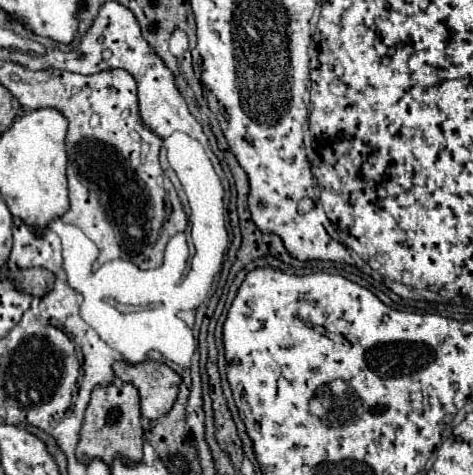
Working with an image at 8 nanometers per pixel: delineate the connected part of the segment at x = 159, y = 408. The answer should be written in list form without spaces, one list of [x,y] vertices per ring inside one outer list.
[[[145,360],[139,364],[115,362],[113,372],[123,380],[137,386],[141,396],[141,414],[149,420],[167,414],[177,400],[183,378],[167,364]]]

